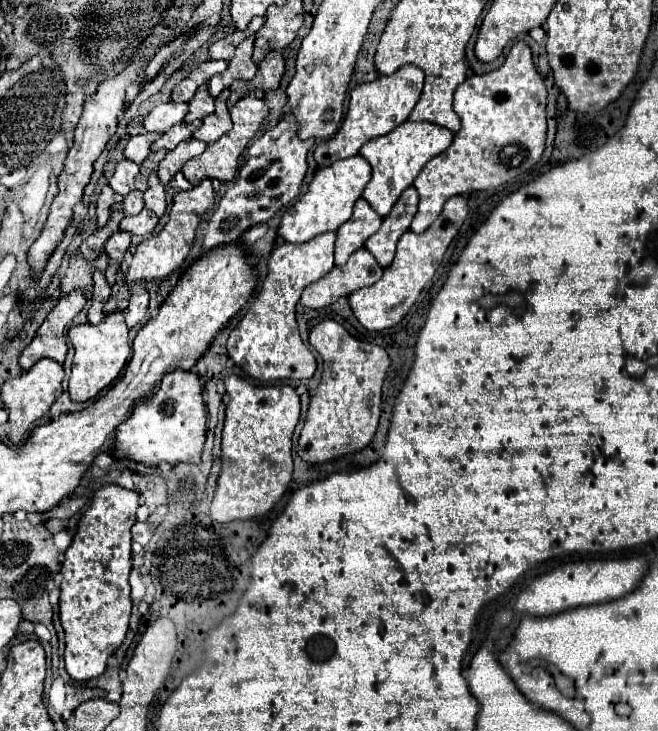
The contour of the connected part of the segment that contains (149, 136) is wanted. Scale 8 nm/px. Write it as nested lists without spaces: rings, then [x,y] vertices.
[[[142,133],[142,135],[136,135],[128,141],[126,149],[124,149],[124,157],[134,161],[134,163],[142,163],[148,153],[150,153],[150,145],[160,137],[160,133]]]

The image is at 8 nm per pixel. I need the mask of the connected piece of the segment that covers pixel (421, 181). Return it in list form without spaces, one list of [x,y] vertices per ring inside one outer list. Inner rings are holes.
[[[524,41],[514,43],[500,69],[472,75],[460,83],[454,93],[454,111],[462,121],[462,129],[454,135],[450,147],[432,157],[414,179],[414,187],[420,193],[418,213],[410,225],[414,233],[426,231],[450,197],[504,185],[542,157],[546,141],[546,87],[532,63],[530,47]]]

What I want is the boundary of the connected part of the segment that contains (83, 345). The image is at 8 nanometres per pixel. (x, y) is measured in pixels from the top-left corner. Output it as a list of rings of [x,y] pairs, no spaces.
[[[116,311],[104,317],[98,325],[74,325],[68,331],[68,337],[74,345],[74,365],[72,375],[68,383],[70,399],[72,401],[90,401],[94,399],[102,389],[106,389],[122,371],[122,367],[128,361],[130,355],[130,333],[124,323],[124,313]]]

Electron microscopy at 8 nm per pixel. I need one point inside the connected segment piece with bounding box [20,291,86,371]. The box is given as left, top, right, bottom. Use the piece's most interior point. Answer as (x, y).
(50, 341)

